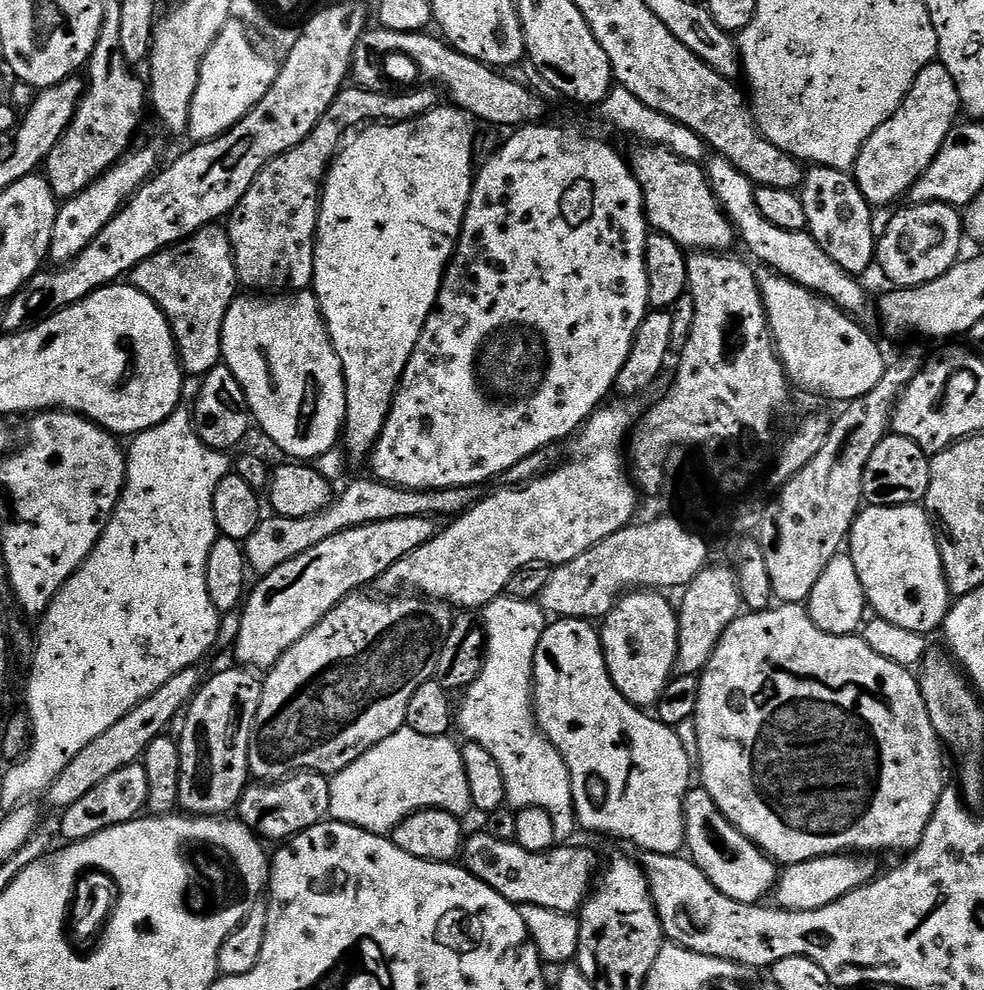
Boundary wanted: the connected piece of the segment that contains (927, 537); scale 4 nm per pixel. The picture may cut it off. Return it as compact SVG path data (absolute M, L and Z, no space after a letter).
M920 504L865 507L852 524L846 552L854 562L854 570L858 570L858 582L862 582L867 607L874 609L879 619L894 622L894 626L902 626L902 630L925 634L932 634L935 628L937 631L943 625L950 607L950 593L944 577L938 533Z

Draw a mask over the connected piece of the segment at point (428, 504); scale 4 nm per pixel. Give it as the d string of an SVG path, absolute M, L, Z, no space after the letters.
M375 478L368 480L352 480L344 489L339 489L338 495L321 512L306 518L286 518L275 514L261 519L258 530L250 534L248 540L243 541L244 556L248 560L249 569L257 572L257 577L269 576L282 562L290 562L290 558L298 558L298 554L306 554L310 546L318 546L318 542L326 542L334 534L347 528L357 528L363 524L374 522L390 522L394 518L418 518L430 516L441 518L455 518L461 512L472 507L481 499L479 487L470 488L435 488L434 490L414 490L413 488L399 488L393 484L386 484Z

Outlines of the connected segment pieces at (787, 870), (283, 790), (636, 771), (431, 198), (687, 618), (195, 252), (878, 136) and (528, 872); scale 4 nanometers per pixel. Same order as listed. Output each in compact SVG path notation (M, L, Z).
M837 854L819 856L806 862L787 865L779 873L778 883L774 889L775 903L790 912L818 910L838 902L846 894L858 890L877 875L876 864L872 858L860 854Z
M298 772L286 780L279 780L277 784L249 783L240 796L238 819L265 841L287 842L299 832L310 830L310 826L325 823L329 819L329 810L329 777L321 776L319 772Z
M556 618L545 627L542 638L534 650L534 674L532 675L532 706L536 713L536 724L545 738L553 744L562 754L566 766L570 770L572 783L572 797L576 803L576 818L581 829L588 832L601 832L604 836L613 836L616 840L625 840L636 848L641 848L641 853L653 856L674 856L685 847L684 842L684 800L688 797L690 785L694 780L693 757L682 750L682 742L678 742L675 728L666 726L655 715L641 710L631 704L614 686L610 674L606 670L604 651L600 645L600 633L587 619L561 619Z
M435 106L413 120L372 122L361 127L336 153L336 159L332 161L332 167L328 169L328 176L324 179L324 190L320 193L320 217L316 230L311 287L320 304L320 312L324 316L324 324L328 327L334 350L342 362L344 385L346 386L346 418L342 433L342 448L347 459L352 462L354 460L367 461L372 455L372 447L376 445L376 439L382 434L382 430L386 426L386 418L392 409L392 403L396 397L396 387L400 385L400 375L406 370L406 366L410 362L410 354L414 354L414 346L434 310L444 271L448 269L448 261L452 259L456 243L460 240L460 227L464 225L464 215L472 193L474 179L472 159L476 156L476 127L478 124L461 108L447 107Z
M707 566L683 589L680 604L678 600L678 654L676 655L676 676L699 676L710 662L726 626L734 622L742 612L738 577L731 567L713 568Z
M219 223L209 224L207 228L200 229L183 242L162 252L155 252L130 273L130 283L133 288L149 296L168 319L172 336L176 340L176 352L180 355L180 367L189 377L203 378L213 367L221 363L224 355L222 326L226 322L226 314L233 300L238 295L235 255L232 252L227 227Z
M939 62L928 64L918 78L914 78L896 113L870 134L858 154L854 177L870 205L892 204L899 196L907 197L914 182L918 182L920 175L944 147L946 138L957 123L956 115L961 115L961 112L958 86L954 78L950 78L950 70Z
M486 834L469 835L462 849L462 864L486 886L490 886L511 904L549 908L551 911L576 914L583 908L594 888L592 856L584 848L557 846L549 852L522 850L515 842L498 842Z

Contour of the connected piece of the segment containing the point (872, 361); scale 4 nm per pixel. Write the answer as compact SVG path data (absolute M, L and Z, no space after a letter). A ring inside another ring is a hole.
M784 276L763 277L762 295L776 355L784 363L784 372L795 387L797 384L812 396L851 402L862 398L862 394L870 394L870 390L882 382L886 359L863 323Z

